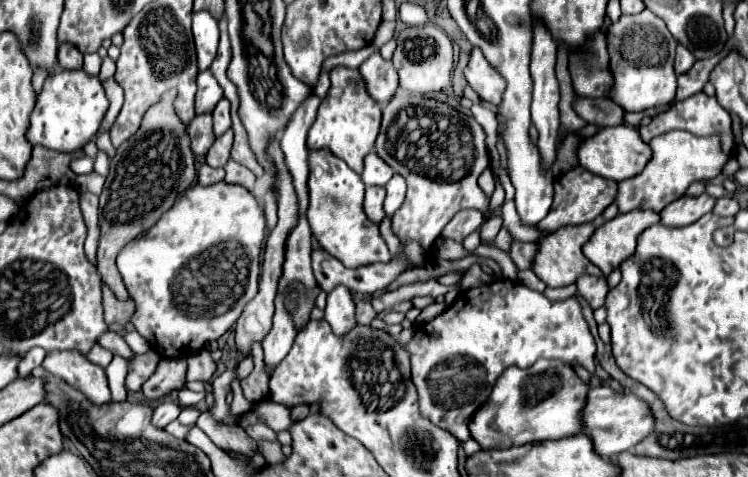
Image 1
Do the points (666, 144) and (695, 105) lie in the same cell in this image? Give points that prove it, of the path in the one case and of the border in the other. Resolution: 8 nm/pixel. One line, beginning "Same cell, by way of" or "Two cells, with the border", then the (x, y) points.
Two cells, with the border (649, 143), (656, 136), (667, 134), (672, 130), (685, 130), (696, 136), (719, 134), (723, 151), (732, 154)

